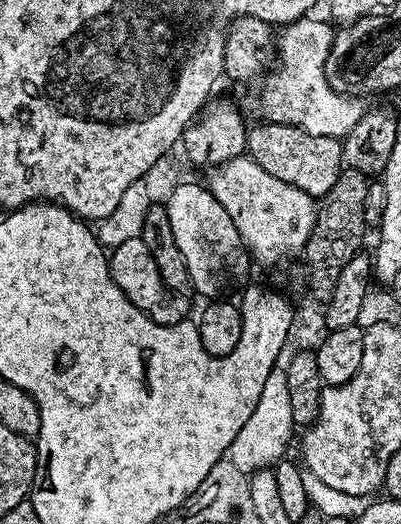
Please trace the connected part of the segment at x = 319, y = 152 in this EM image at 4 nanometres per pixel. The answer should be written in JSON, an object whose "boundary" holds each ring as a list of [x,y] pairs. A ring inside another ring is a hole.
{"boundary":[[[265,123],[249,130],[246,134],[248,156],[255,161],[268,175],[276,175],[276,179],[284,179],[292,187],[300,187],[308,196],[321,199],[336,183],[342,174],[342,141],[336,137],[312,135],[296,125],[281,123]]]}

